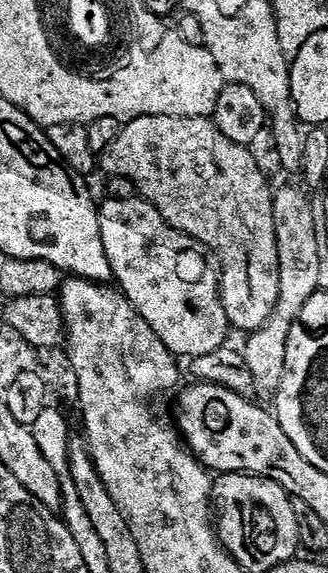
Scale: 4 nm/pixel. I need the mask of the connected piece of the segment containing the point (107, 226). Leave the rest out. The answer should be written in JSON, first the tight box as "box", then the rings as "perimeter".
{"box":[97,199,231,358],"perimeter":[[[106,199],[104,203],[100,205],[97,222],[113,280],[121,295],[137,313],[140,323],[145,323],[161,339],[160,347],[178,358],[203,356],[226,347],[231,325],[225,317],[225,307],[221,304],[218,308],[211,308],[213,320],[217,322],[215,336],[189,336],[189,332],[203,326],[203,322],[193,324],[195,318],[189,312],[189,282],[181,280],[179,266],[189,264],[189,276],[205,274],[211,267],[211,260],[202,245],[185,232],[172,228],[146,200]]]}

